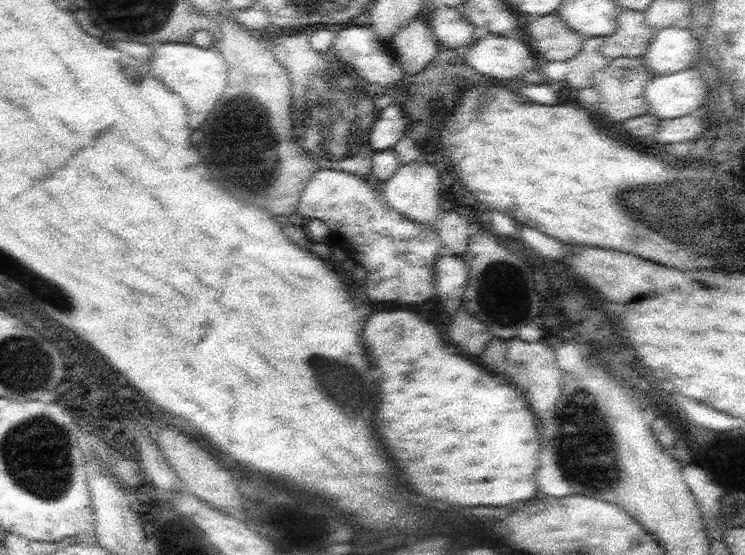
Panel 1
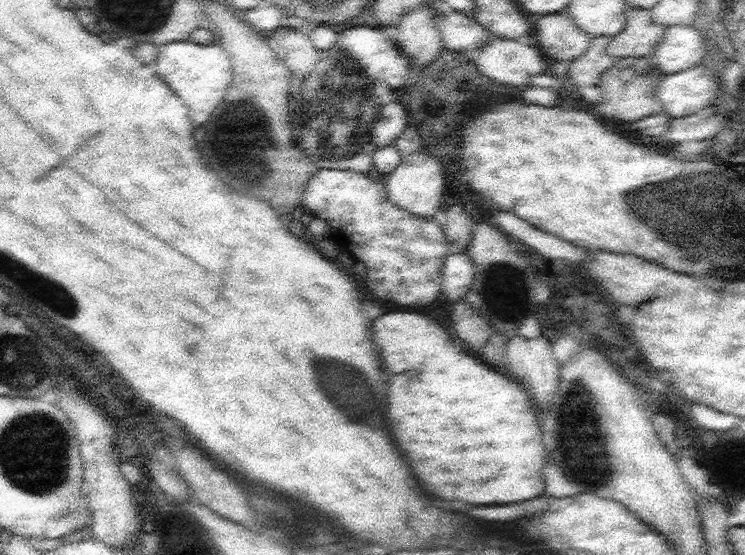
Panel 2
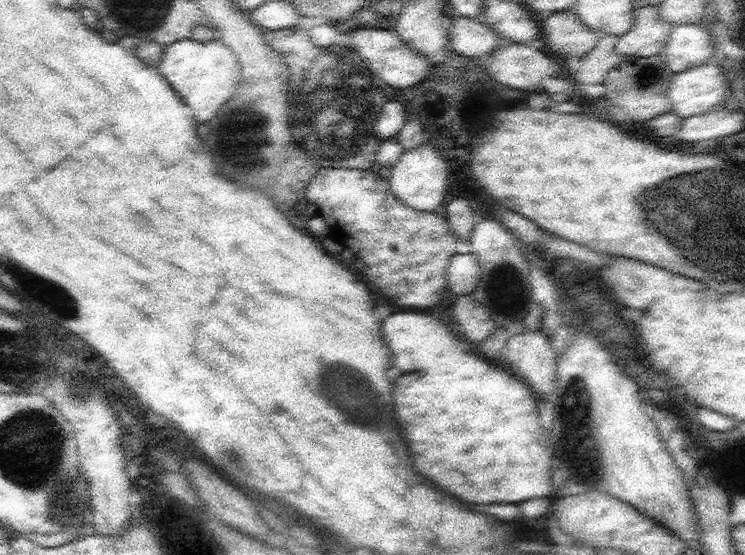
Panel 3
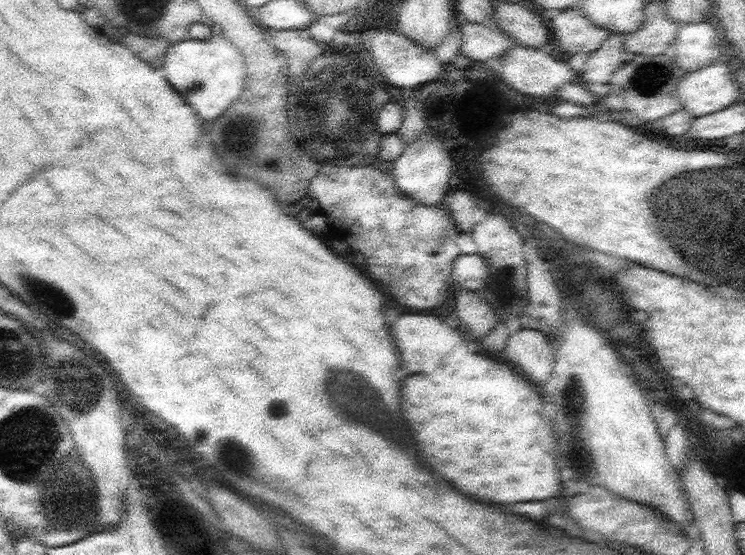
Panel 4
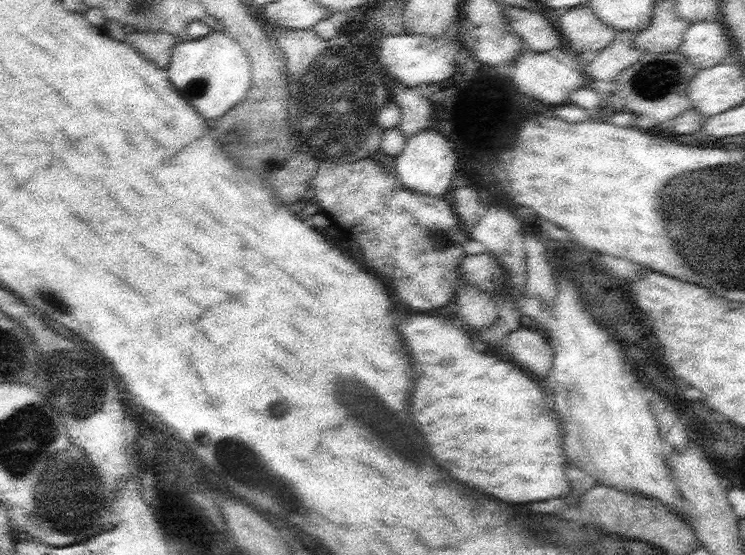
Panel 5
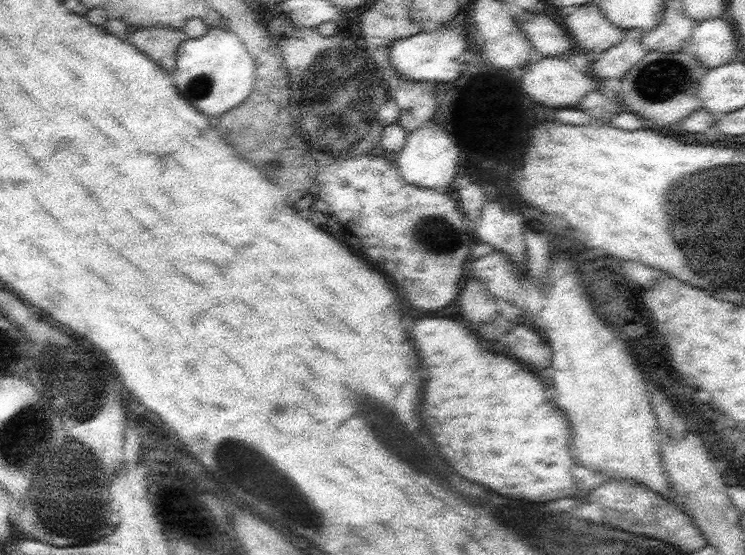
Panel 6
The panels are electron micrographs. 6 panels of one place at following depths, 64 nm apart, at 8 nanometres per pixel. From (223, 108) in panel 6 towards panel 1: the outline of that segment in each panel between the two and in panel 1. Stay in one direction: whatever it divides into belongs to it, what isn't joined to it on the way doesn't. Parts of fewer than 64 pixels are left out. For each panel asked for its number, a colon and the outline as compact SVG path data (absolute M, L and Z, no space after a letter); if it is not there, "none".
1: M191 42L189 44L163 44L153 50L151 56L151 72L157 80L161 80L187 108L189 126L195 130L203 124L207 114L215 108L217 100L227 88L229 76L225 60L219 52L219 44L215 42L211 48L197 48Z
2: M215 34L215 42L209 46L193 44L191 40L173 42L173 44L159 48L159 56L157 56L157 74L161 76L161 80L165 80L169 84L169 88L175 92L175 96L179 96L179 100L183 100L185 106L189 106L189 112L191 112L189 116L191 116L195 128L207 122L213 108L227 94L227 90L231 86L231 78L233 78L231 60L223 52L223 46L217 38L219 38L219 34Z
3: M213 28L213 38L205 44L195 40L181 40L167 46L159 70L167 78L175 94L193 110L197 124L207 122L215 116L215 112L237 92L241 78L237 56L223 46L221 32L217 28Z
4: M219 24L211 26L207 40L183 40L179 44L173 44L167 50L163 70L175 92L189 106L193 106L201 120L215 120L219 114L223 114L225 108L243 94L247 84L245 58L233 44L223 38Z
5: M217 22L201 40L179 42L171 52L169 80L177 88L179 96L187 100L203 118L219 118L241 102L251 88L251 62L247 52L223 30Z

